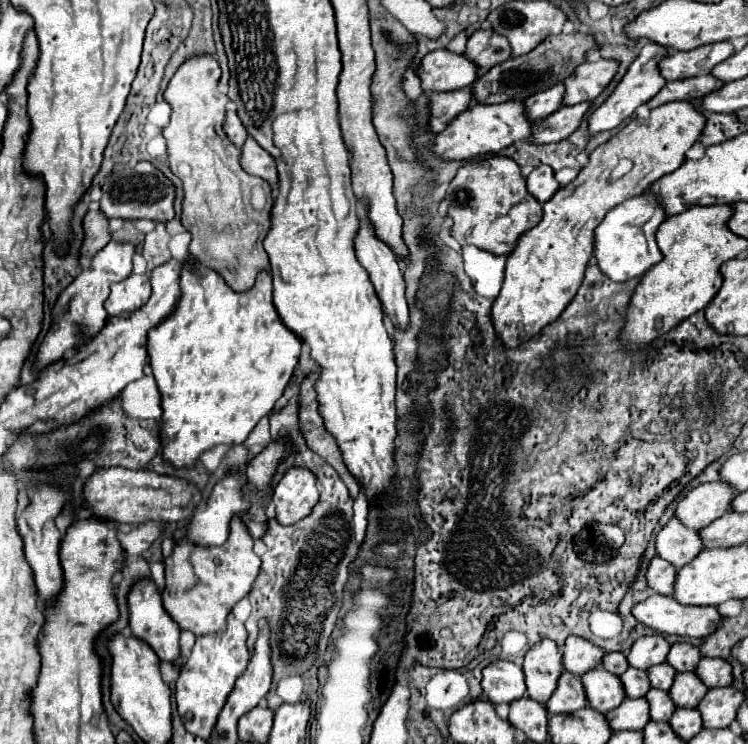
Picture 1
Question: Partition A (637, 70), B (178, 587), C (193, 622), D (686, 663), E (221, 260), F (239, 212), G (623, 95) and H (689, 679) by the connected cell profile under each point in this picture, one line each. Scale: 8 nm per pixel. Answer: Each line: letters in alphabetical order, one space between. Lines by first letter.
A G
B C
D
E F
H

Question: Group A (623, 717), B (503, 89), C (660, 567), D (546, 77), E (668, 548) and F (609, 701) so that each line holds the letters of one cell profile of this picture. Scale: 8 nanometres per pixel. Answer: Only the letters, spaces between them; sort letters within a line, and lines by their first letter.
A
B D
C
E
F

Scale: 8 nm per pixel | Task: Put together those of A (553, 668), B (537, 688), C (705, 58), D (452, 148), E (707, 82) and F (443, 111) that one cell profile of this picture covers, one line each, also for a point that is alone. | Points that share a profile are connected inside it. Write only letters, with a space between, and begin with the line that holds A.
A B
C
D
E
F

